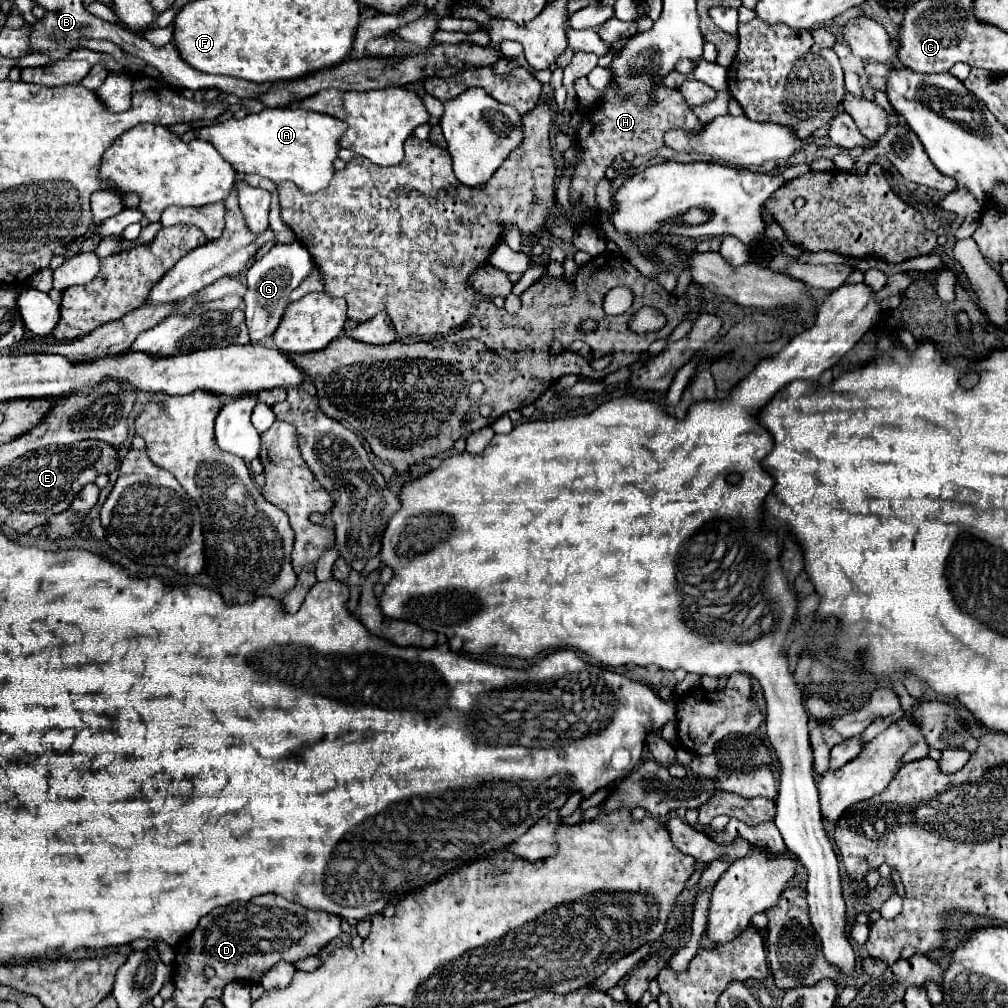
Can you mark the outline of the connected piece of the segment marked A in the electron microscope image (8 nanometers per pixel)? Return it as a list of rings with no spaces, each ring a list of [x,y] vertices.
[[[264,109],[244,119],[228,119],[212,127],[202,127],[182,135],[184,141],[204,139],[238,171],[268,177],[274,183],[290,181],[304,193],[326,189],[334,175],[334,161],[340,151],[340,137],[346,123],[330,115],[302,109]]]

